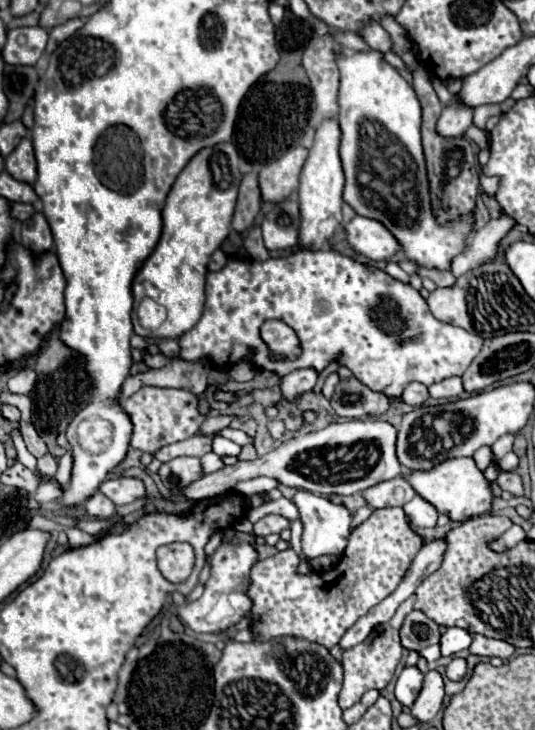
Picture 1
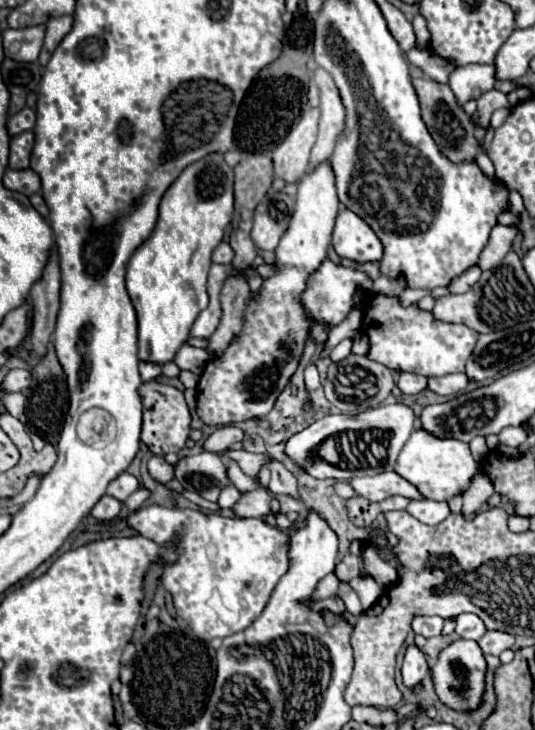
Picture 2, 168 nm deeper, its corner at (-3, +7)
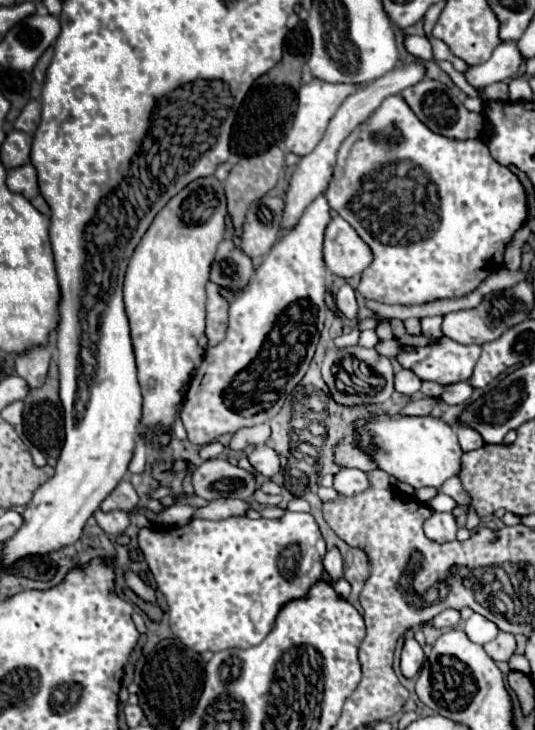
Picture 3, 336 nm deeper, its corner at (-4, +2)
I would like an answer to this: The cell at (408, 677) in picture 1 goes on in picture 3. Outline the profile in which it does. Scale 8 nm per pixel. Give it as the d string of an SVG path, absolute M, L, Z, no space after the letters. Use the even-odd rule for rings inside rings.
M414 637L406 639L404 647L402 647L402 661L400 661L402 675L404 677L416 677L420 667L422 667L422 663L424 663L424 651L422 651L422 647L416 643Z

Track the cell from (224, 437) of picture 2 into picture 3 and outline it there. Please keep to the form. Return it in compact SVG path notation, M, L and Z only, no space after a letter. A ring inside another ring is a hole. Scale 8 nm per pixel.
M254 425L254 427L246 427L240 429L232 435L230 441L230 449L234 451L242 451L246 447L254 447L254 445L262 445L270 439L270 425Z

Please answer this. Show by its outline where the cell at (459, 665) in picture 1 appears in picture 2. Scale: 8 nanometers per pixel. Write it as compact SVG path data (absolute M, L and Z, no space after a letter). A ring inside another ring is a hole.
M457 640L449 644L441 654L437 664L433 666L433 682L435 692L441 702L453 710L475 710L483 696L483 678L485 678L485 658L481 648L473 640Z

